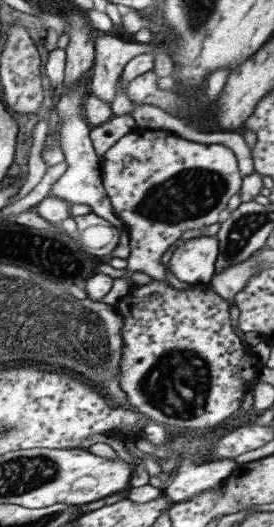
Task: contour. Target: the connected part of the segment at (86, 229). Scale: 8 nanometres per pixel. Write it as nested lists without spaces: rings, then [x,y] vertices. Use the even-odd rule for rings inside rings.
[[[91,213],[70,217],[76,223],[74,236],[80,241],[79,248],[101,261],[106,261],[118,244],[118,230],[106,223],[106,220],[98,219],[98,216]]]

